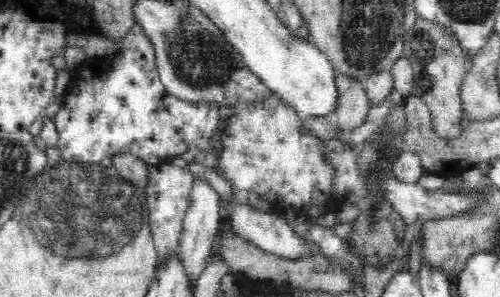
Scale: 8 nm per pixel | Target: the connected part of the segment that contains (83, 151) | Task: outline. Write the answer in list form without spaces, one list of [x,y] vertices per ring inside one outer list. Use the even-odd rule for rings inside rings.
[[[136,24],[126,36],[123,36],[118,52],[115,52],[111,57],[98,59],[96,68],[94,68],[94,63],[92,64],[92,70],[94,70],[92,80],[86,80],[84,84],[72,84],[70,88],[66,88],[66,90],[70,90],[70,92],[67,92],[68,96],[66,96],[66,100],[63,100],[64,106],[58,110],[58,114],[55,114],[52,119],[52,123],[57,128],[57,133],[59,134],[57,148],[60,150],[61,158],[63,158],[64,161],[100,163],[104,160],[105,156],[130,153],[133,154],[133,156],[141,158],[141,160],[146,162],[149,166],[158,166],[160,164],[167,164],[172,158],[179,157],[190,149],[198,148],[197,150],[200,150],[200,152],[202,150],[211,152],[212,143],[210,141],[210,136],[212,136],[212,132],[214,132],[218,126],[218,120],[220,120],[218,109],[220,106],[216,105],[215,102],[195,103],[185,101],[184,99],[176,98],[176,95],[172,95],[172,93],[168,93],[168,90],[164,88],[163,82],[159,79],[154,54],[155,50],[153,50],[153,45],[149,42],[149,38],[144,35],[144,31],[141,30],[140,25]]]

